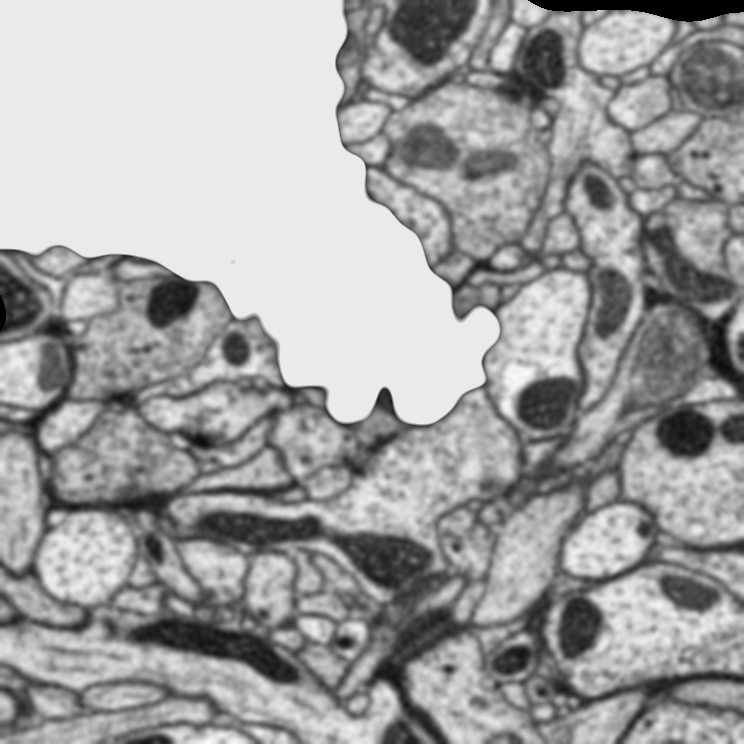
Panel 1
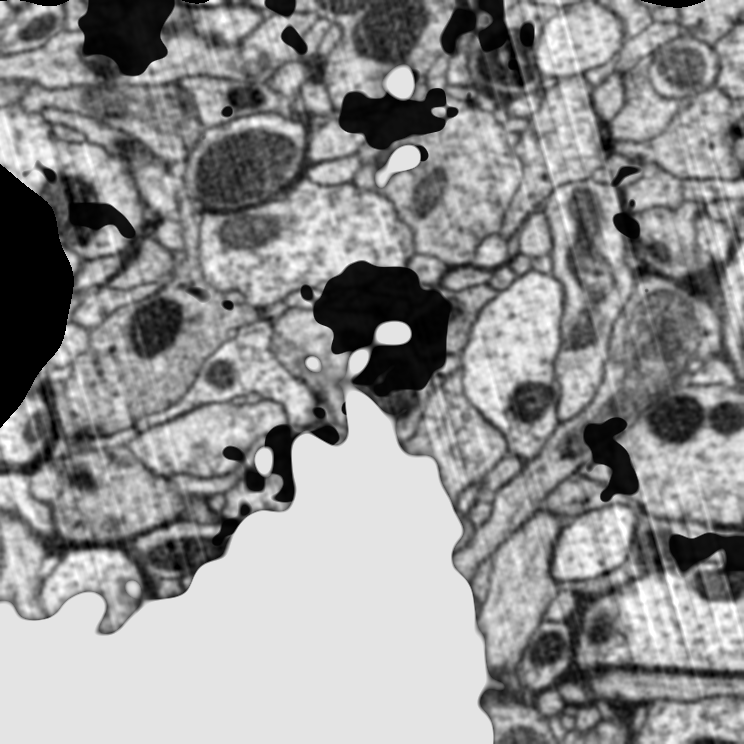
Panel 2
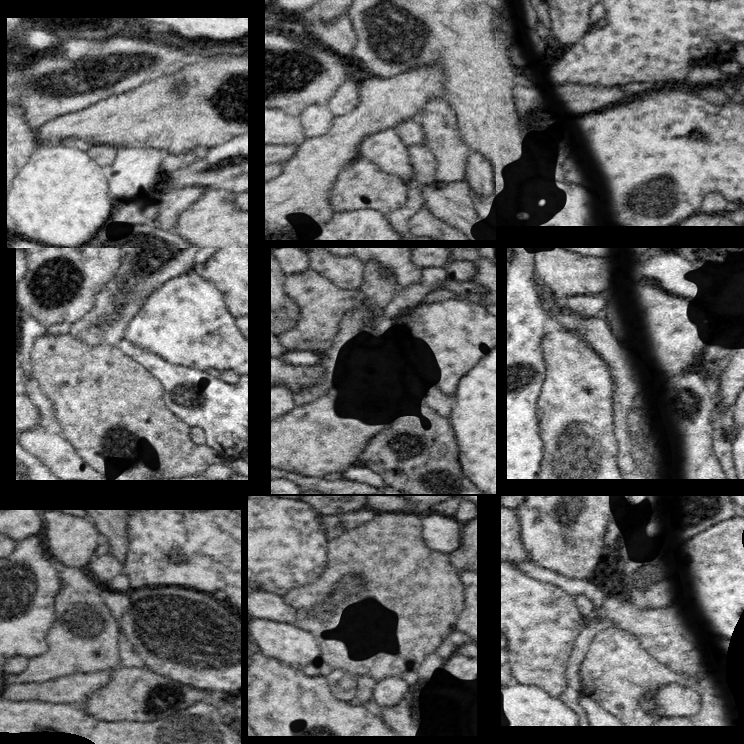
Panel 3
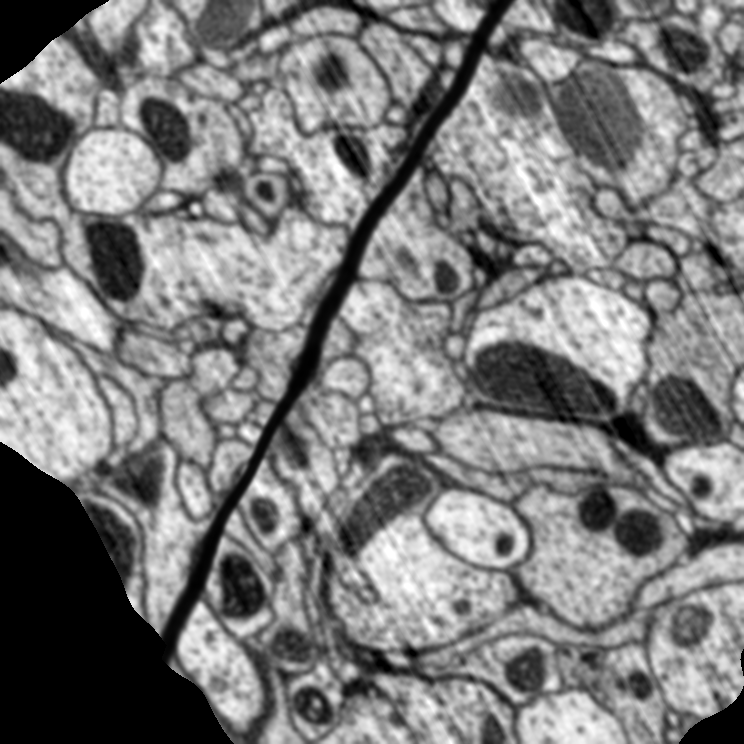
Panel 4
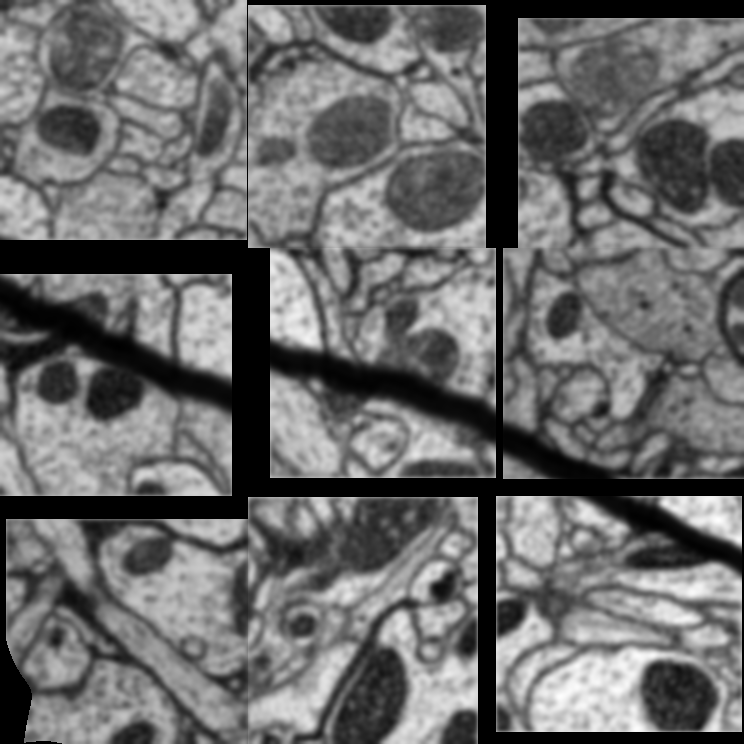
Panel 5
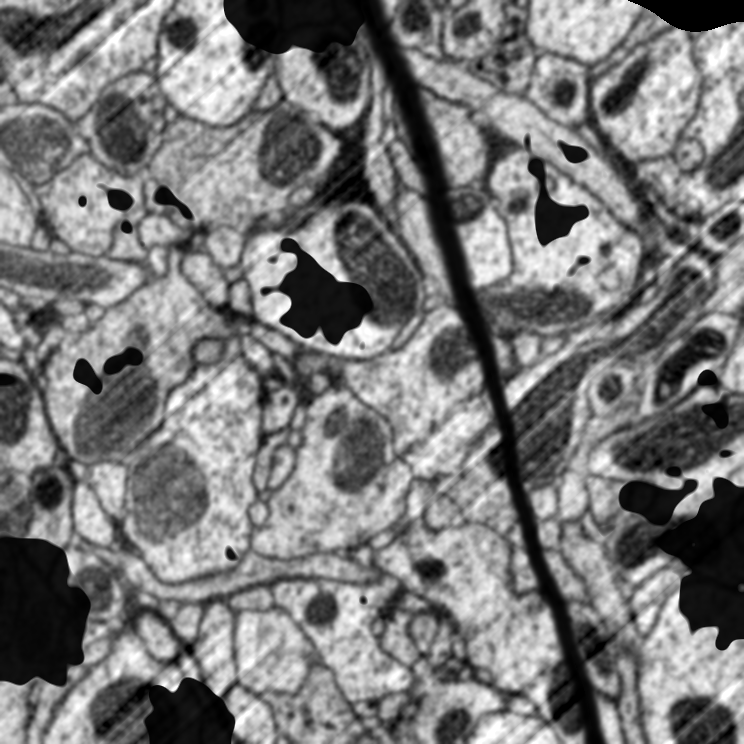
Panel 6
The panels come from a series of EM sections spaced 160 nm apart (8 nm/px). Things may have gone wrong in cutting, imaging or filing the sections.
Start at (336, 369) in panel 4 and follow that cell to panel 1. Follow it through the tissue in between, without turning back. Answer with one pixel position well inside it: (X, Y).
(468, 544)

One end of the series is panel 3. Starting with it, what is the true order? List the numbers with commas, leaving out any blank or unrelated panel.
3, 2, 1, 5, 6, 4

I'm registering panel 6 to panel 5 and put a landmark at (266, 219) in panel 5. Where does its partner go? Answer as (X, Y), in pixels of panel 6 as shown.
(202, 332)

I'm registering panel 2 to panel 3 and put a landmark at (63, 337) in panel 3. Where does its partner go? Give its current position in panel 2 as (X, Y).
(94, 426)

